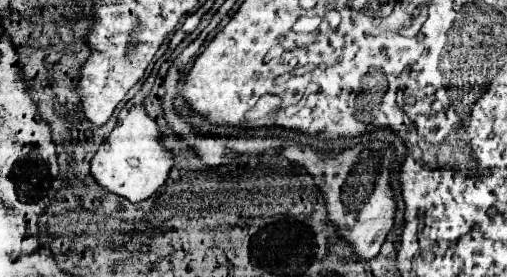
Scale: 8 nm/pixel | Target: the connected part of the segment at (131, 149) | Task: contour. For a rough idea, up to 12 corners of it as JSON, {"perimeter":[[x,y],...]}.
{"perimeter":[[156,75],[118,113],[90,167],[102,189],[140,203],[174,165],[142,107]]}

